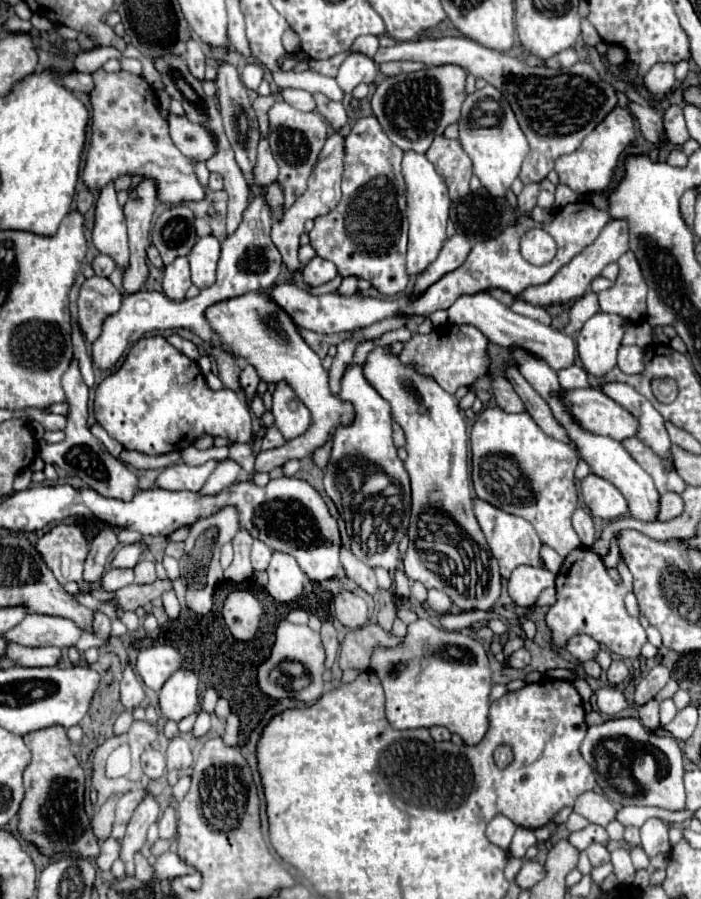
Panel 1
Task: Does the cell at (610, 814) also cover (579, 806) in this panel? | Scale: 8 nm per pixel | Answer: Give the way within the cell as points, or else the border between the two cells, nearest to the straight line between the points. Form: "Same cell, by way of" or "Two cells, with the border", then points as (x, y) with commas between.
Same cell, by way of (595, 808)

